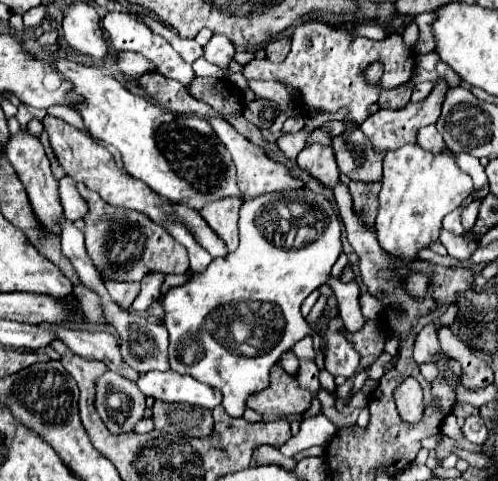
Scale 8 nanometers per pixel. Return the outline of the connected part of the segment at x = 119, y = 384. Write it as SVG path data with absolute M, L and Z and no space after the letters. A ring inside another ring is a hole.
M107 371L97 381L95 407L105 427L113 435L131 433L145 413L145 395L133 381Z

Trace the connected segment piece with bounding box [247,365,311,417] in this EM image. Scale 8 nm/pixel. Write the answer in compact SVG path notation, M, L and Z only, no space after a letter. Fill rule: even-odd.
M279 365L271 369L271 383L261 393L249 397L247 407L261 415L273 413L279 417L301 415L311 403L311 391L299 387L297 379L283 371Z

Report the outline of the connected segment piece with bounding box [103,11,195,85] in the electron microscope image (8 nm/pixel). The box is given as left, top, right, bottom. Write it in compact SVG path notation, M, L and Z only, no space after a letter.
M111 11L103 17L103 29L109 33L111 37L111 43L113 43L113 49L115 51L135 51L135 53L141 53L145 59L149 59L151 63L155 63L155 71L161 73L163 77L169 77L169 79L175 79L183 85L191 83L191 79L195 77L193 75L193 69L189 63L185 63L179 53L159 35L155 35L147 25L143 25L141 21L137 21L131 13L119 13L119 11Z

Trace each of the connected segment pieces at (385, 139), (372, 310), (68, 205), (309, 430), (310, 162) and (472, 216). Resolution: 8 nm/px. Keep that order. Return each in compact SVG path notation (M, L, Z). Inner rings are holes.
M441 79L435 89L429 93L429 97L425 97L425 101L421 103L409 103L407 107L403 109L397 109L397 111L387 111L387 109L379 109L377 113L373 113L367 121L363 121L359 125L361 131L365 131L365 137L371 141L373 149L377 149L377 153L387 153L391 149L399 149L401 145L407 145L407 143L415 143L417 141L417 129L425 127L425 125L431 125L439 119L439 113L441 113L441 101L443 101L443 95L447 91L447 83Z
M361 293L359 303L361 303L363 317L375 319L375 321L381 317L381 313L383 313L383 303L381 303L377 297L373 297L371 293Z
M65 177L59 181L59 193L61 193L61 203L65 209L65 217L69 221L77 221L77 219L85 219L87 213L87 203L85 199L77 193L75 181L71 177Z
M317 413L317 415L301 419L299 433L291 437L283 447L279 447L279 451L285 457L293 457L295 453L313 445L325 447L333 439L333 435L335 435L335 425L323 413Z
M309 145L297 157L299 171L315 177L325 189L335 189L339 183L339 169L335 163L335 155L331 147Z
M473 199L467 207L463 207L461 211L461 223L465 227L465 231L471 231L475 221L477 221L477 215L479 215L479 205L481 205L481 199Z

